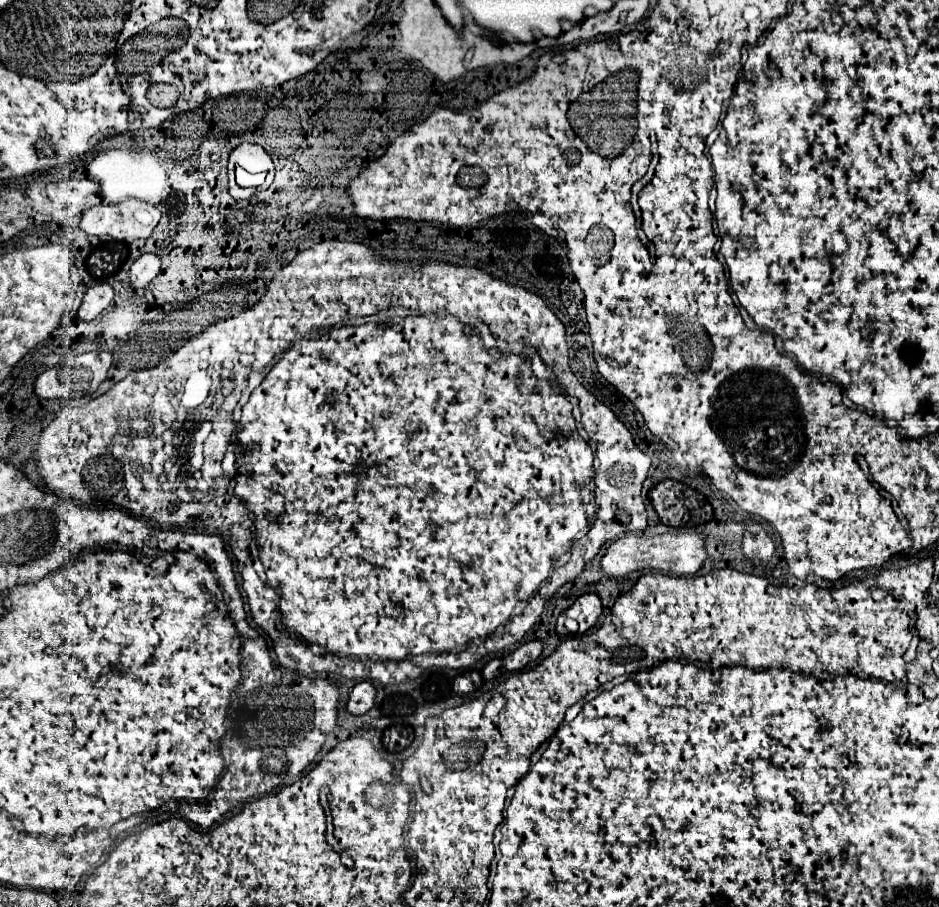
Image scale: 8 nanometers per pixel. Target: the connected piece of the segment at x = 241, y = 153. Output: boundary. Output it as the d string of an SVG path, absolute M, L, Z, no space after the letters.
M239 144L231 156L229 156L231 164L237 164L241 168L245 168L247 172L271 172L273 170L273 162L271 156L257 144Z

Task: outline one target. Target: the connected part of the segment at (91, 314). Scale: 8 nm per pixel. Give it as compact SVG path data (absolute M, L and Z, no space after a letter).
M107 282L93 284L83 296L83 302L79 308L79 318L85 322L97 318L113 302L113 296L115 296L115 290Z

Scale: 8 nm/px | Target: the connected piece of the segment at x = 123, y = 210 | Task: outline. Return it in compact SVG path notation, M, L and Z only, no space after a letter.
M127 198L119 204L99 204L83 214L81 230L95 236L111 236L115 240L149 238L157 226L161 212L141 200Z

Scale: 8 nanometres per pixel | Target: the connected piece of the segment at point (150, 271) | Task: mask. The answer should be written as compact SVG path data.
M143 254L139 256L131 270L129 270L129 282L133 288L143 288L147 286L159 272L159 266L161 266L161 260L155 256L155 254Z

